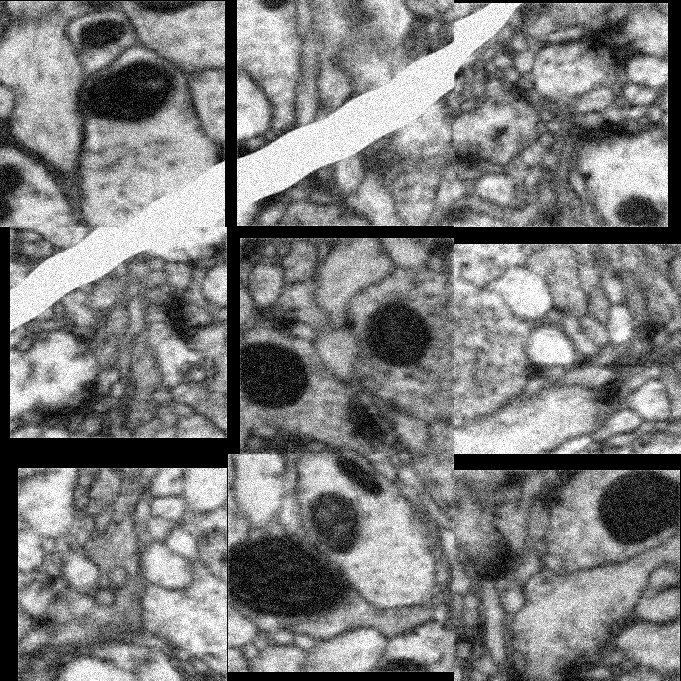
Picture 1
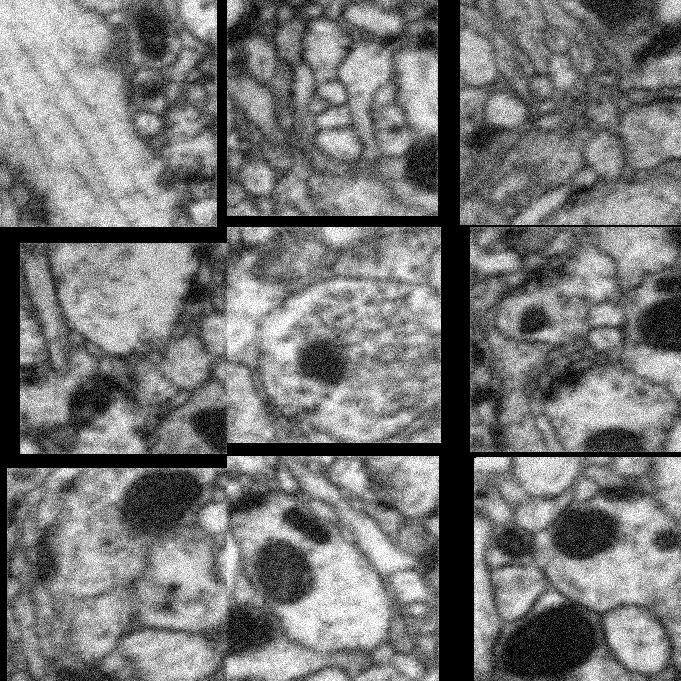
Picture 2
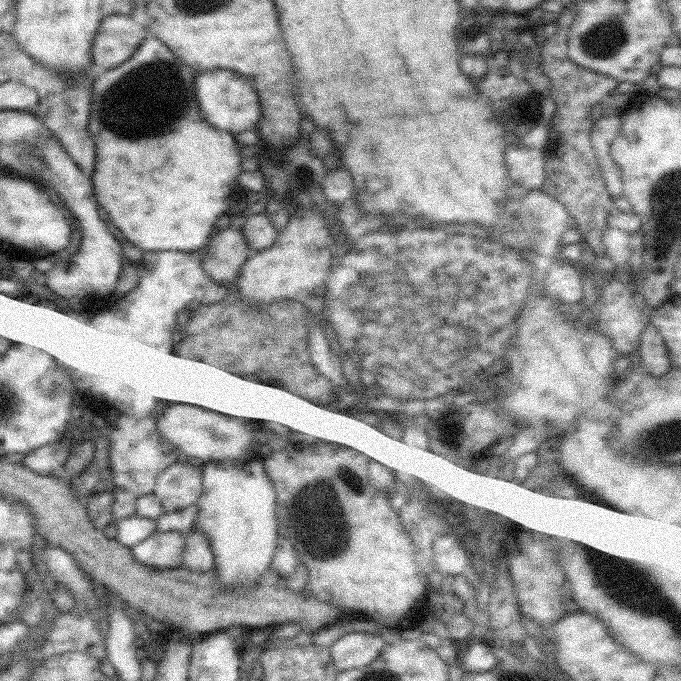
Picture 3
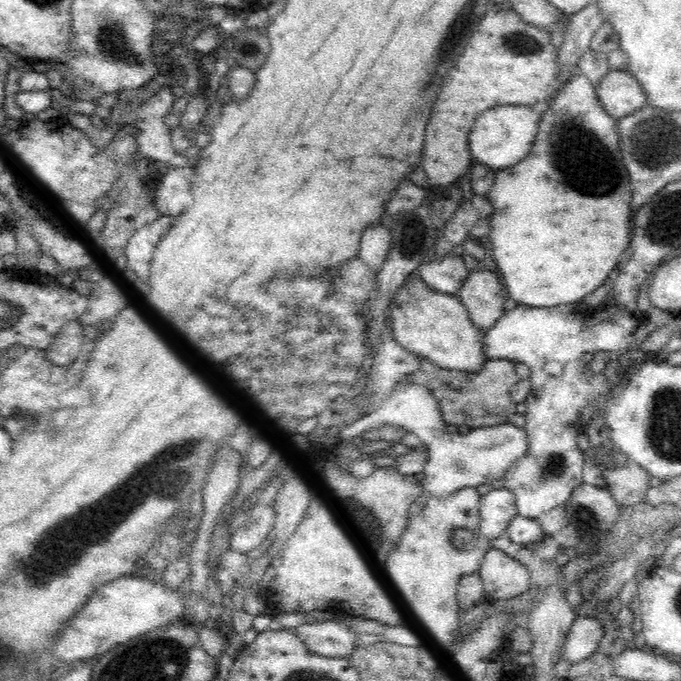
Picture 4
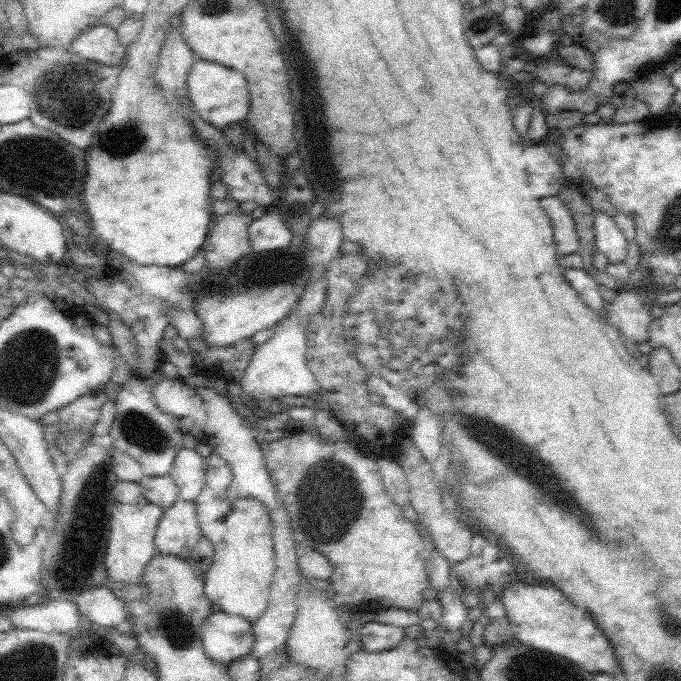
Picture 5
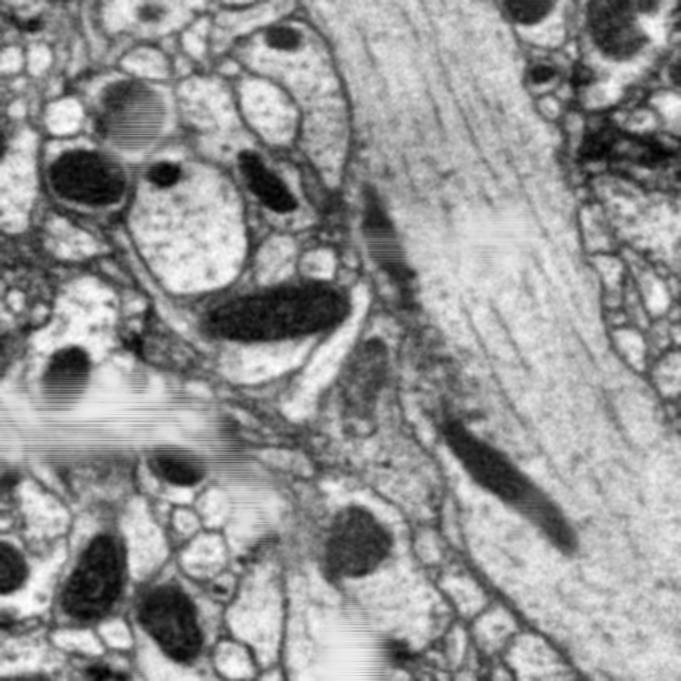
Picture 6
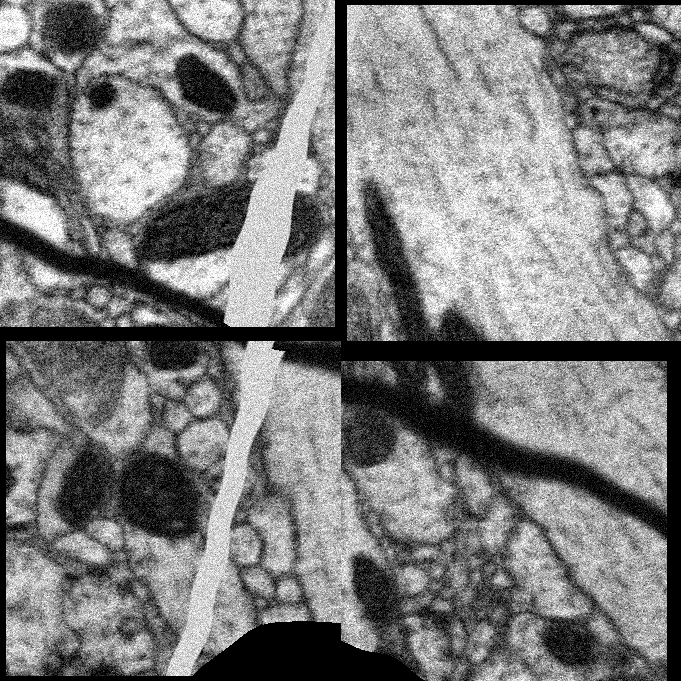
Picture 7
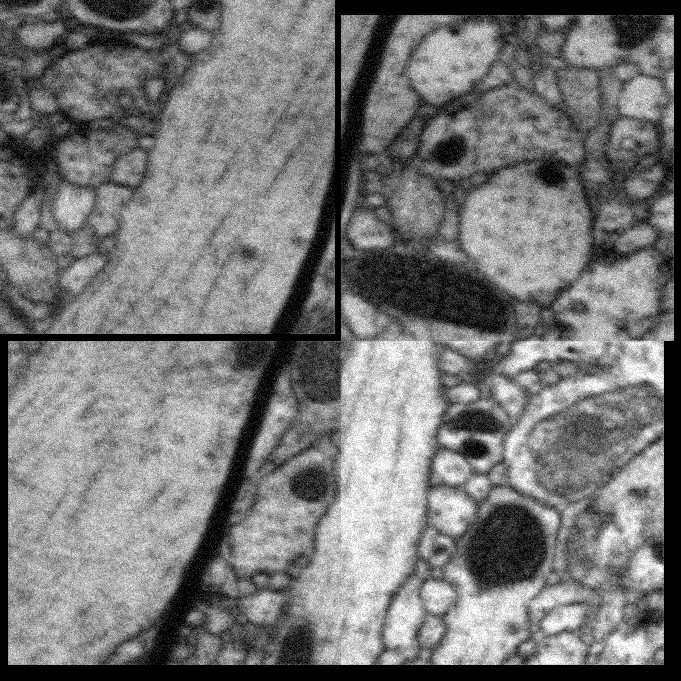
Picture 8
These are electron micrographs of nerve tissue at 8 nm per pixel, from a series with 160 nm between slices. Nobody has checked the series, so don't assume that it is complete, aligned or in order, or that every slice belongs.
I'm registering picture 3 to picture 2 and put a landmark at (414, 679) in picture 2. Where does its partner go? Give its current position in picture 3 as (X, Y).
(438, 651)

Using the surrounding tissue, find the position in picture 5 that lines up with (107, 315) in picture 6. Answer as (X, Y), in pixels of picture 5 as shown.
(69, 296)

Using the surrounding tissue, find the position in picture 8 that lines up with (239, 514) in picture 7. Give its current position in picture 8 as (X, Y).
(441, 574)

